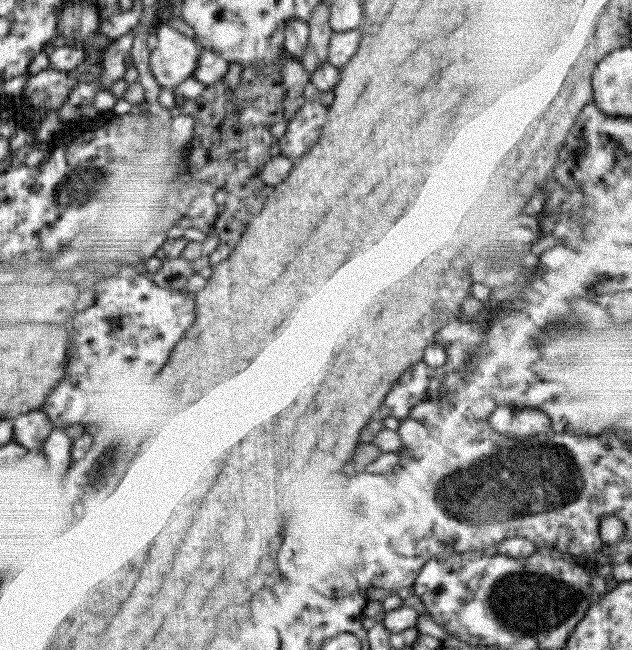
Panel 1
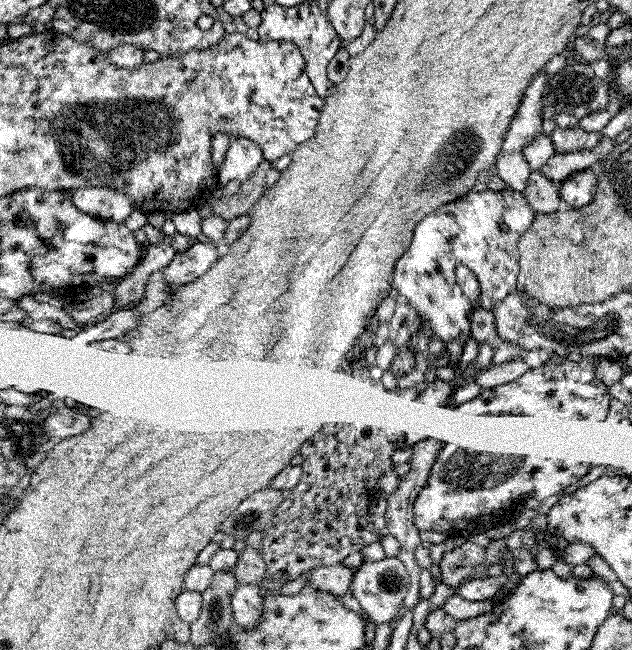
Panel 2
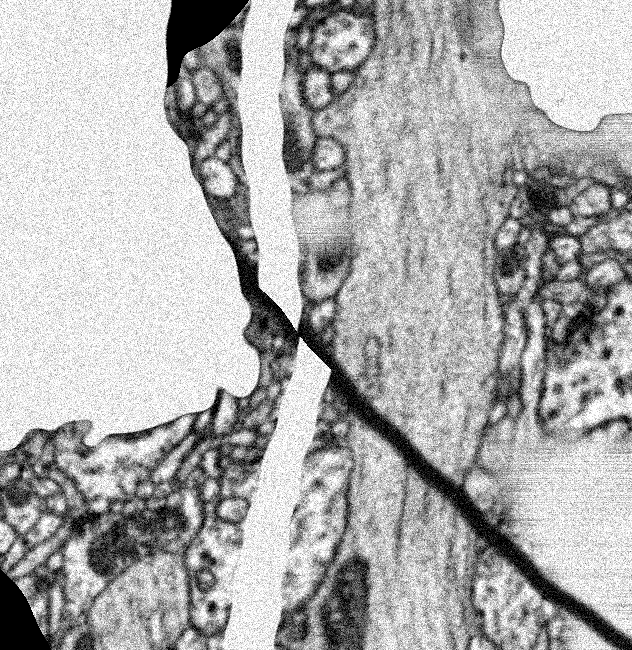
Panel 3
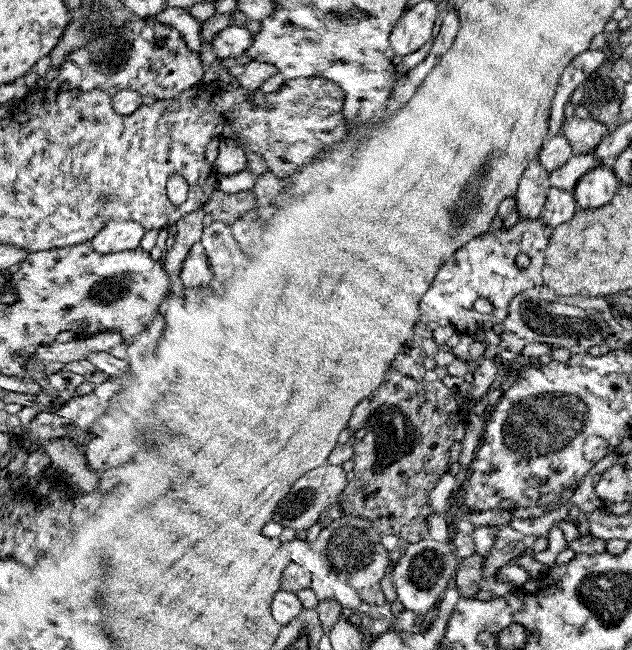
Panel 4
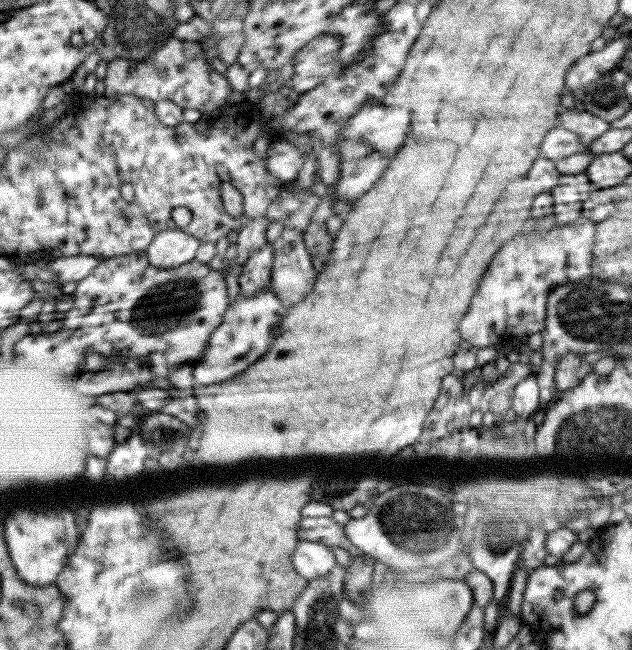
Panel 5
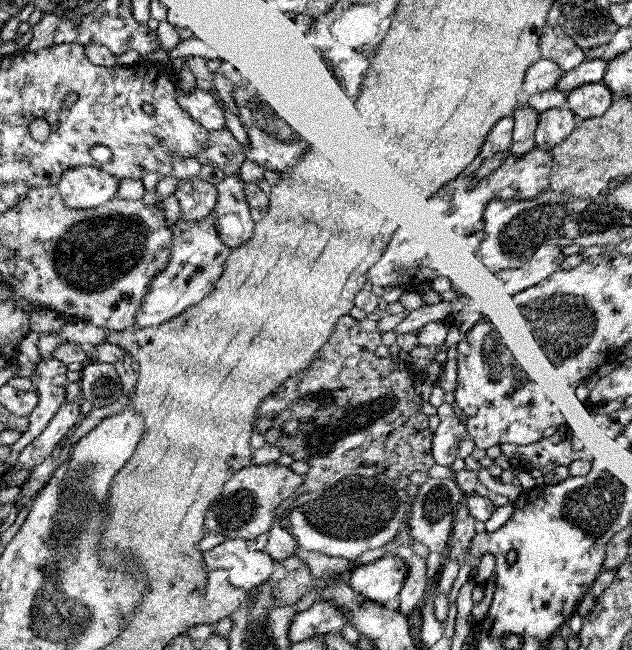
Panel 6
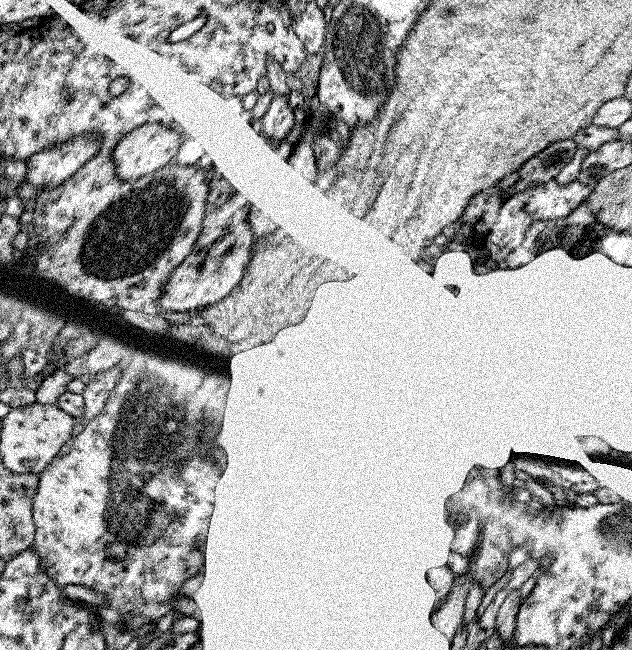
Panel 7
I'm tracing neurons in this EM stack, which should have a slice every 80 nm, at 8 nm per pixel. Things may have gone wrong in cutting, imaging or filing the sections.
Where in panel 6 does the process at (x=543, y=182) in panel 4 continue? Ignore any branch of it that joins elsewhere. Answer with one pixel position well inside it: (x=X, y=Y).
(x=526, y=119)

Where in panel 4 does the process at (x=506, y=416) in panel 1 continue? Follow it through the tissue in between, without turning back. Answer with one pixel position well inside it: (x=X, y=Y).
(x=114, y=238)

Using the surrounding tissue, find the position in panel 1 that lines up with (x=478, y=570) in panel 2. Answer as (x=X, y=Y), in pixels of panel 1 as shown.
(x=80, y=77)

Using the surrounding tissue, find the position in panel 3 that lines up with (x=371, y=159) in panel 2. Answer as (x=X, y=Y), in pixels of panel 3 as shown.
(x=409, y=590)

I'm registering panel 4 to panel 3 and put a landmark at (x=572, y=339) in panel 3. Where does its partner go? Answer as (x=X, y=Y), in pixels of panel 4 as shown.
(x=114, y=323)

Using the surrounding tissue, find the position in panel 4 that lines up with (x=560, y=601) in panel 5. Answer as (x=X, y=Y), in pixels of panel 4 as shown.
(x=482, y=635)

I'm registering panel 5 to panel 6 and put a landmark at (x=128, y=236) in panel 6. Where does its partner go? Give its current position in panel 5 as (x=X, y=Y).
(x=193, y=294)

